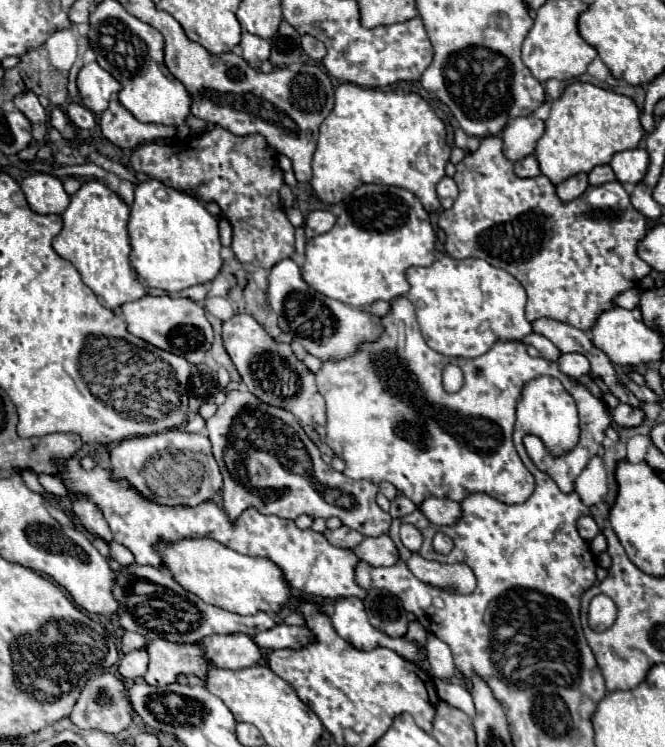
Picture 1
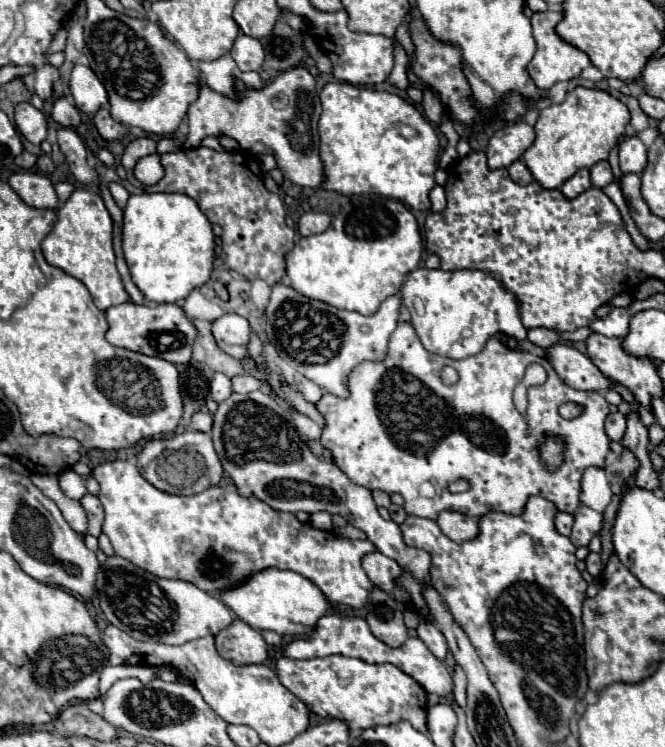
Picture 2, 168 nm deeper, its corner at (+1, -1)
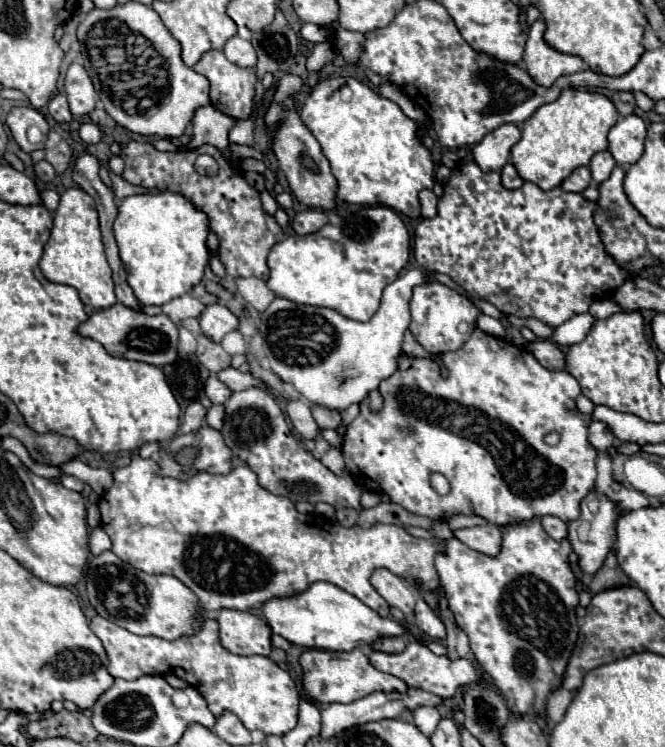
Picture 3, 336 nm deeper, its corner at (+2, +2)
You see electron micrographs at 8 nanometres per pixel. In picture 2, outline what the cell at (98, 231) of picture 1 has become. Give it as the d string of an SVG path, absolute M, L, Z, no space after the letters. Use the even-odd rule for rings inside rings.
M80 187L58 209L58 221L56 221L54 229L42 241L42 253L44 253L46 261L54 267L64 269L72 277L80 279L88 287L96 307L102 311L106 311L112 305L126 303L130 299L130 295L124 289L122 277L116 269L112 233L114 233L114 221L106 209L102 197L96 191Z

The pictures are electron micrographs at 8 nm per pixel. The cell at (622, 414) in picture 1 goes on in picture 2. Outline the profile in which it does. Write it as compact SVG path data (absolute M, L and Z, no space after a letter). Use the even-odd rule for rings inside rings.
M616 411L616 413L610 413L608 419L606 419L606 433L612 441L622 441L624 433L626 433L626 417Z

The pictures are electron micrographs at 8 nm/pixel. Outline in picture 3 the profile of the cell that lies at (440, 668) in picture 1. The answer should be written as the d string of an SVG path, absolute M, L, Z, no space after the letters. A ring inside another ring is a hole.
M421 596L417 598L417 604L415 604L415 624L425 636L433 640L445 640L445 626L441 618L433 612L433 608Z

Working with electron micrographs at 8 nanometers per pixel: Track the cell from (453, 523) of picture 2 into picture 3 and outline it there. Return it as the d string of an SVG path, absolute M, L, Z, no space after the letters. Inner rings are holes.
M493 524L457 530L455 538L467 544L471 550L483 552L485 556L497 556L501 548L501 530Z

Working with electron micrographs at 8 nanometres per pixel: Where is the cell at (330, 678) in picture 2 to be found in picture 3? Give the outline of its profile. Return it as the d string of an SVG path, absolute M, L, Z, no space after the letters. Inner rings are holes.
M359 648L351 652L329 652L329 650L309 650L303 652L301 658L301 668L303 668L303 688L305 696L321 706L331 704L331 702L341 702L349 704L353 700L359 700L371 692L407 692L407 684L391 674L385 674L371 666L367 654Z

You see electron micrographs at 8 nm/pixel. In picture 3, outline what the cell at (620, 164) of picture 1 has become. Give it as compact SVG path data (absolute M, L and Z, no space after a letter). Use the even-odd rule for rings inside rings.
M629 114L617 120L617 124L609 130L609 152L617 160L617 164L635 164L643 154L647 126L637 114Z

